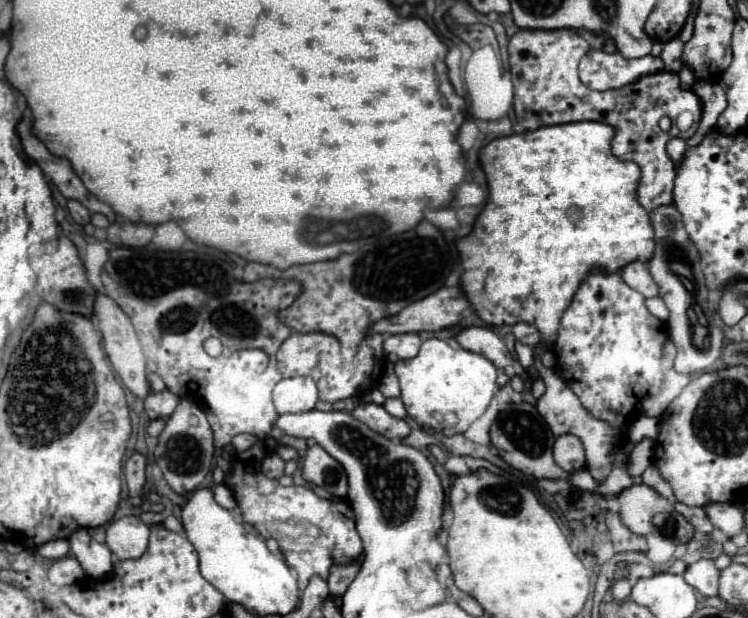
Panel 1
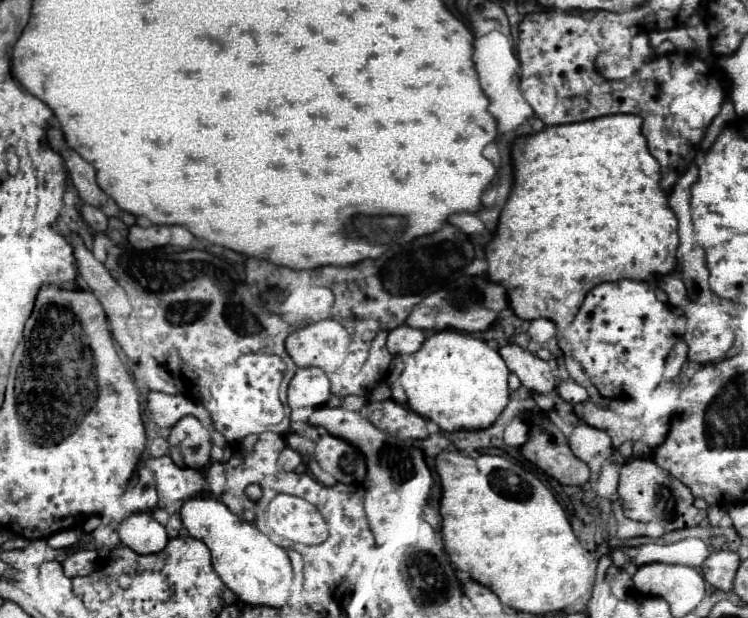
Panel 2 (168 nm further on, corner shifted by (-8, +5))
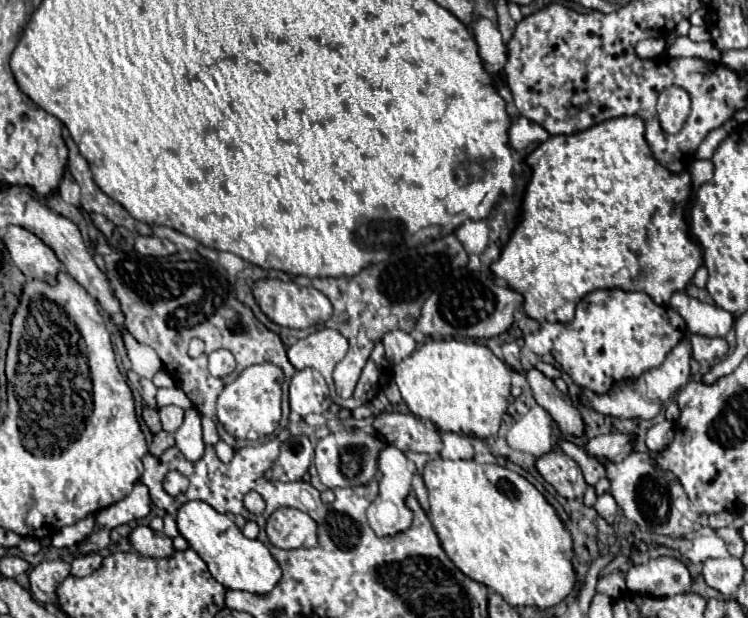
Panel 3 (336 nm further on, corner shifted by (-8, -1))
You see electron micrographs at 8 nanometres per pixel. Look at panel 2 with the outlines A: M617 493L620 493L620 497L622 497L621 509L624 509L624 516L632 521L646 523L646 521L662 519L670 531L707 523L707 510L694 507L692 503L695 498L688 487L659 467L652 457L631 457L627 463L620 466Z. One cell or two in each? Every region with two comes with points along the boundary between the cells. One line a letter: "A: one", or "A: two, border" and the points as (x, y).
A: one

